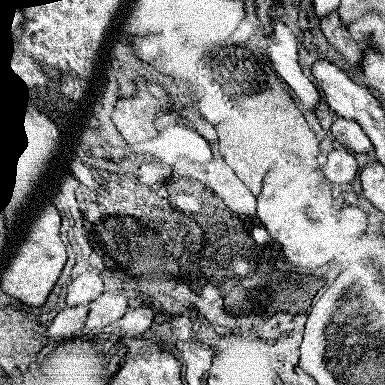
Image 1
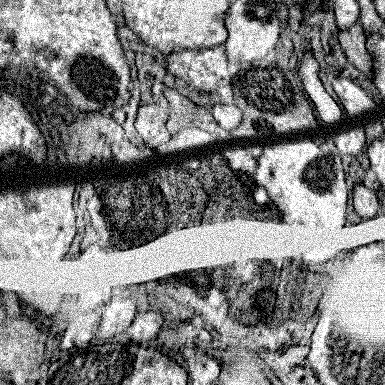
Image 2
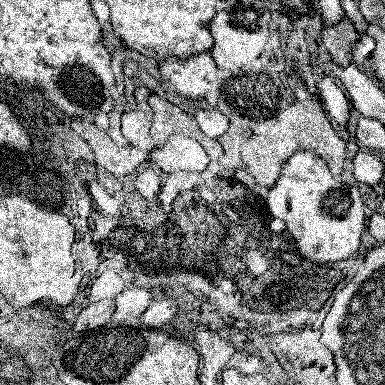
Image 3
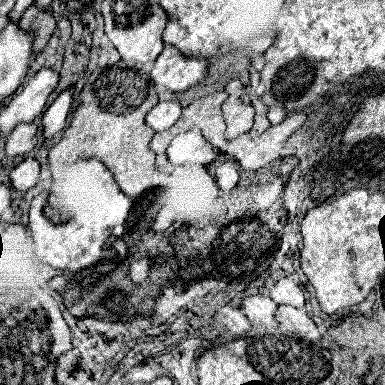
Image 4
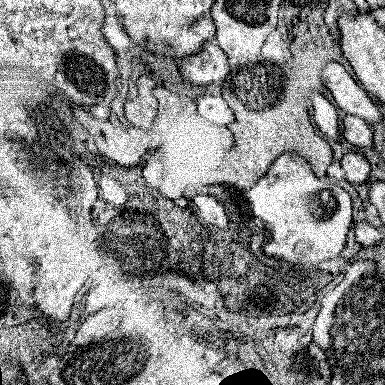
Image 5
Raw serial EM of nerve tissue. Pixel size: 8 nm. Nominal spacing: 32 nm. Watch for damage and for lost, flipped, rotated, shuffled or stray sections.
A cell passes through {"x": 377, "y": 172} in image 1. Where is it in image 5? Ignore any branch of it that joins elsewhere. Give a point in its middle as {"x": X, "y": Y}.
{"x": 382, "y": 194}

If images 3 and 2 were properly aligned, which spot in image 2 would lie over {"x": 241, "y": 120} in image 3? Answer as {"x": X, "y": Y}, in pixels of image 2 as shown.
{"x": 255, "y": 114}

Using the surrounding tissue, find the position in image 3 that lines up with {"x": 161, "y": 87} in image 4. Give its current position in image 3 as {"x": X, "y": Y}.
{"x": 213, "y": 94}

